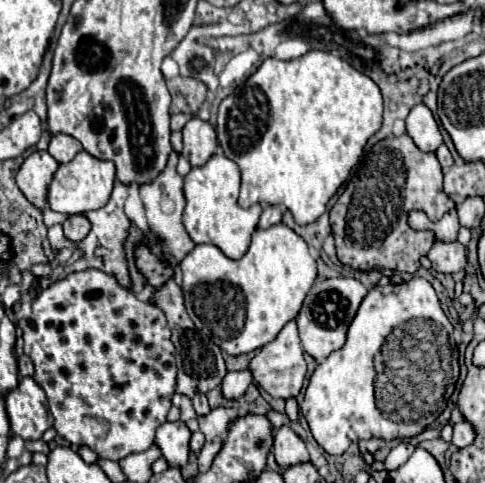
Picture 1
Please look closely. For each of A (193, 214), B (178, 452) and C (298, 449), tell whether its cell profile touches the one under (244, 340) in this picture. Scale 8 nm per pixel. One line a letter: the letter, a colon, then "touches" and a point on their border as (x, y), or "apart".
A: touches (224, 253)
B: apart
C: apart

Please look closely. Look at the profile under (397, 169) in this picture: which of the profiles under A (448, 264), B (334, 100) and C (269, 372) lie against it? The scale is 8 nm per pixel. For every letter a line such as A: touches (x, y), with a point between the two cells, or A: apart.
A: touches (430, 247)
B: touches (354, 167)
C: apart

